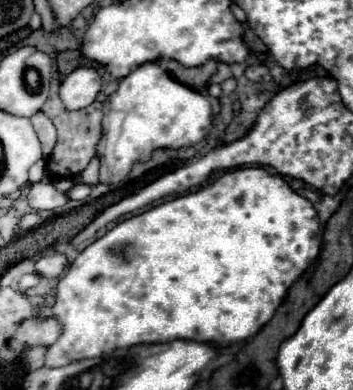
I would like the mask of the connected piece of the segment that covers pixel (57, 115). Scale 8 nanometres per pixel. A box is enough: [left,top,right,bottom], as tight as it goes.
[42,83,102,179]

